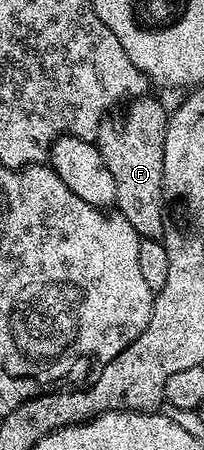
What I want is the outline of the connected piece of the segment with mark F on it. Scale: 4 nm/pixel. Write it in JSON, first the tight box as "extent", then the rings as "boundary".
{"extent":[95,96,170,239],"boundary":[[[137,96],[128,103],[129,111],[125,114],[125,123],[121,130],[109,130],[98,133],[95,138],[95,145],[103,156],[103,164],[111,171],[111,177],[115,180],[115,192],[117,200],[115,203],[116,213],[121,214],[131,228],[141,238],[160,239],[165,233],[165,216],[167,205],[165,193],[163,192],[163,144],[165,126],[169,122],[170,115],[164,110],[155,99],[150,96]]]}

